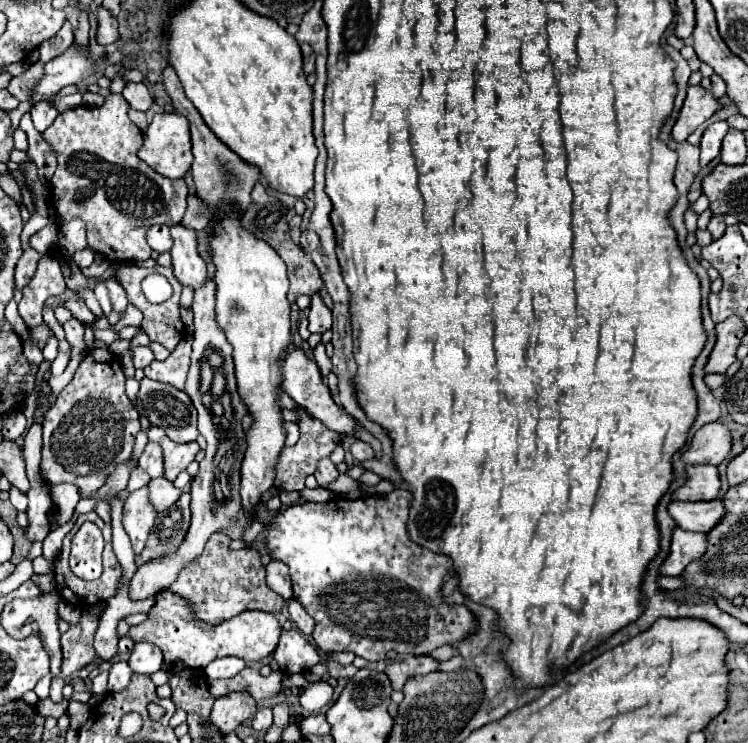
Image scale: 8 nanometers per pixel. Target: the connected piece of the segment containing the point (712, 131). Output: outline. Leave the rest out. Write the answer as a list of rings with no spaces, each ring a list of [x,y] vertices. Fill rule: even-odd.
[[[714,122],[706,128],[704,136],[702,136],[702,142],[700,142],[700,166],[706,166],[710,164],[718,154],[720,154],[720,146],[722,146],[722,140],[728,132],[728,122]]]

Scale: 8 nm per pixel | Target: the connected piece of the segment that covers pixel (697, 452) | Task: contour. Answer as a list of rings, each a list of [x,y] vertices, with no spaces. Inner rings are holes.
[[[706,424],[694,438],[692,446],[682,454],[686,464],[720,464],[732,448],[732,434],[724,424]]]

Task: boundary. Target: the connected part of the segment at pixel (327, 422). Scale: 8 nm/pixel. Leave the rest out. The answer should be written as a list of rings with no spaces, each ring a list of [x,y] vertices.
[[[292,348],[290,354],[280,360],[282,364],[282,374],[284,374],[284,382],[282,382],[282,390],[296,402],[300,404],[304,410],[308,410],[316,420],[320,420],[326,428],[338,432],[338,434],[354,434],[354,426],[356,426],[356,420],[352,420],[330,396],[330,390],[328,386],[324,384],[322,376],[320,376],[320,370],[316,366],[316,362],[312,362],[304,350],[300,348]]]

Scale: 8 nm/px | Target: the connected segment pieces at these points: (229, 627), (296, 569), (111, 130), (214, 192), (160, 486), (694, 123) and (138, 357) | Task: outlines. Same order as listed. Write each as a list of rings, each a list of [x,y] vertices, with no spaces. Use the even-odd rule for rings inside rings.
[[[162,590],[156,596],[154,608],[148,612],[148,620],[144,624],[132,626],[128,636],[134,638],[134,642],[156,644],[164,652],[166,662],[182,662],[188,668],[206,668],[212,660],[224,656],[236,656],[246,662],[260,662],[276,650],[280,632],[282,626],[276,616],[266,612],[244,612],[218,626],[200,624],[196,618],[192,618],[192,608],[188,608],[180,596],[172,596],[168,590]]]
[[[396,488],[390,494],[356,500],[338,496],[324,504],[298,502],[280,512],[268,512],[266,504],[252,510],[256,520],[268,530],[266,552],[272,560],[288,566],[294,596],[316,622],[312,638],[322,652],[354,652],[368,662],[378,662],[390,650],[398,654],[428,654],[442,644],[464,640],[474,632],[476,622],[470,610],[466,606],[448,606],[442,600],[440,588],[450,560],[408,540],[406,518],[410,502],[412,494],[406,488]]]
[[[108,94],[102,108],[70,108],[54,120],[44,132],[44,138],[54,146],[58,156],[58,168],[50,180],[52,206],[58,214],[58,226],[72,218],[82,218],[88,228],[88,244],[110,262],[130,262],[150,258],[146,242],[146,230],[152,224],[180,224],[184,216],[184,180],[170,180],[154,172],[146,162],[136,156],[142,144],[140,128],[128,118],[128,102],[122,94]]]
[[[166,66],[166,70],[164,70],[164,86],[168,90],[168,96],[172,98],[172,104],[174,104],[176,112],[186,116],[188,122],[190,122],[192,152],[194,152],[192,176],[194,176],[194,184],[196,184],[198,196],[212,210],[216,210],[222,204],[222,200],[234,200],[242,210],[246,210],[246,206],[250,204],[250,192],[252,192],[256,180],[260,178],[260,172],[256,168],[252,168],[250,164],[244,164],[244,160],[240,160],[224,142],[220,142],[214,136],[214,132],[206,126],[206,122],[202,120],[202,116],[194,108],[194,104],[186,98],[184,90],[182,90],[182,84],[180,84],[180,80],[178,80],[178,76],[176,76],[172,66]]]
[[[164,476],[156,478],[156,480],[150,480],[148,490],[150,490],[148,500],[150,500],[150,504],[154,506],[156,512],[164,512],[170,506],[174,506],[176,500],[182,494],[182,490],[178,490],[174,484],[168,484],[168,480],[164,480]]]
[[[690,86],[680,116],[672,128],[672,138],[676,142],[684,142],[702,122],[706,122],[722,106],[724,104],[702,86]]]
[[[134,348],[134,366],[136,368],[146,368],[152,360],[154,360],[154,354],[150,348]]]

